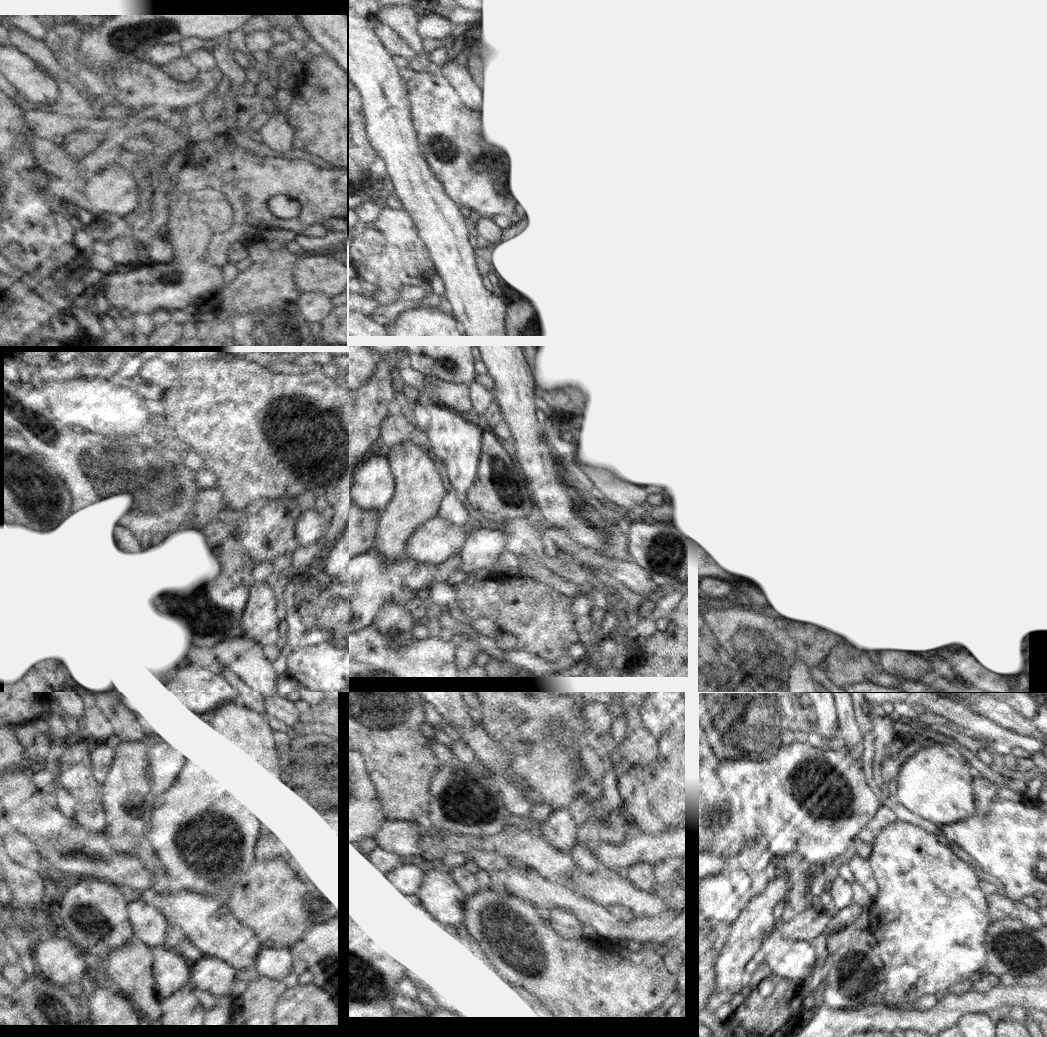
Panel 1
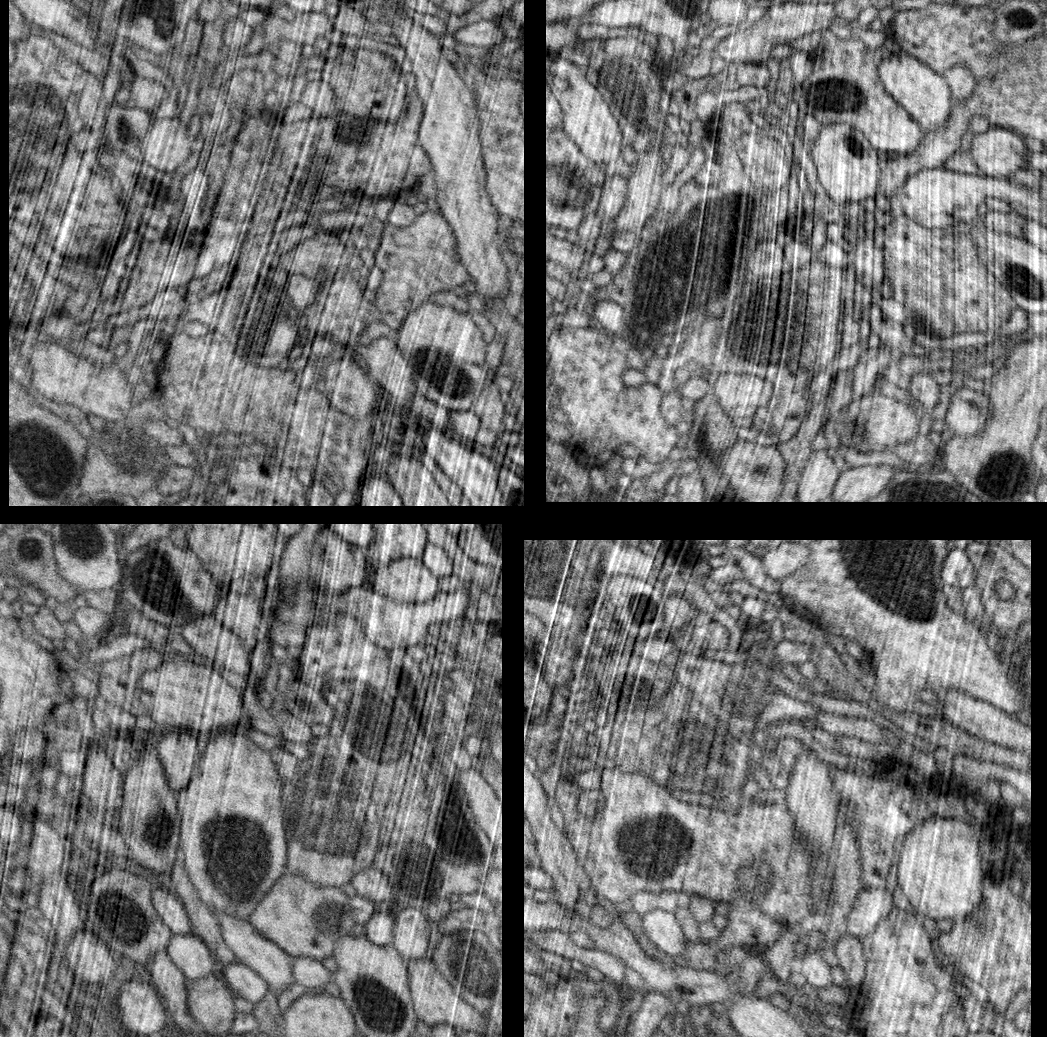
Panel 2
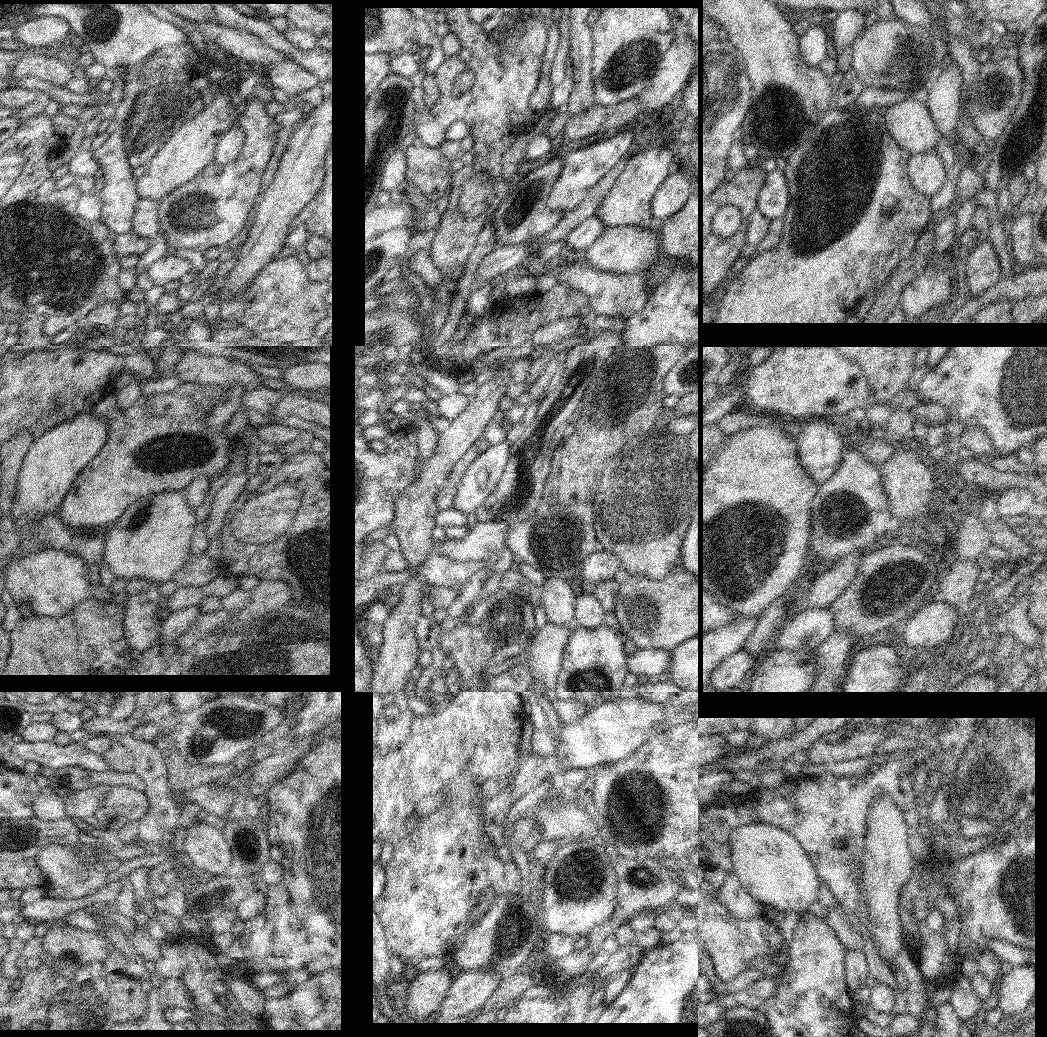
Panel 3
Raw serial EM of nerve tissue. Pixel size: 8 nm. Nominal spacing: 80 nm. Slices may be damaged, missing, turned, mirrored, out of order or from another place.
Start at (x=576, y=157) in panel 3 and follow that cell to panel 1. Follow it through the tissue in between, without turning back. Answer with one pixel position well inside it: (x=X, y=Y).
(x=460, y=442)

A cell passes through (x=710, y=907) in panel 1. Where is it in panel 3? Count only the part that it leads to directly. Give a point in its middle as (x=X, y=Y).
(x=1015, y=992)

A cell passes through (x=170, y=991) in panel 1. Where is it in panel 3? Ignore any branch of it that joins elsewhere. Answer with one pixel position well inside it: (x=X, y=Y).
(x=803, y=631)

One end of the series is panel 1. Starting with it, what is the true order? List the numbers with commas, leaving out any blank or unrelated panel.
1, 2, 3

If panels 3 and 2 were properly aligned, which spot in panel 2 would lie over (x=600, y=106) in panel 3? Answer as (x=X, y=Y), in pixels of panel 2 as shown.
(x=472, y=415)

